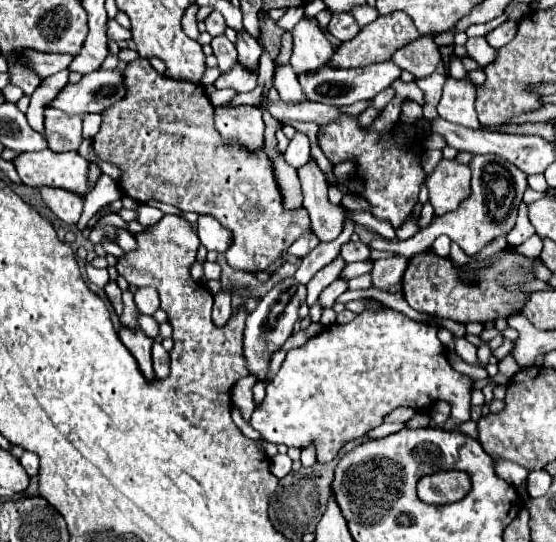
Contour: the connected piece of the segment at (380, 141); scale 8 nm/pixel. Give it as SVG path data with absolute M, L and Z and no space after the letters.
M338 118L328 126L320 128L320 148L332 164L338 164L346 158L356 160L358 176L366 182L364 198L372 204L372 214L376 218L386 218L398 228L404 218L412 212L418 202L420 184L424 180L424 172L420 162L414 158L412 150L394 150L388 144L388 132L366 132L358 126L356 118Z

